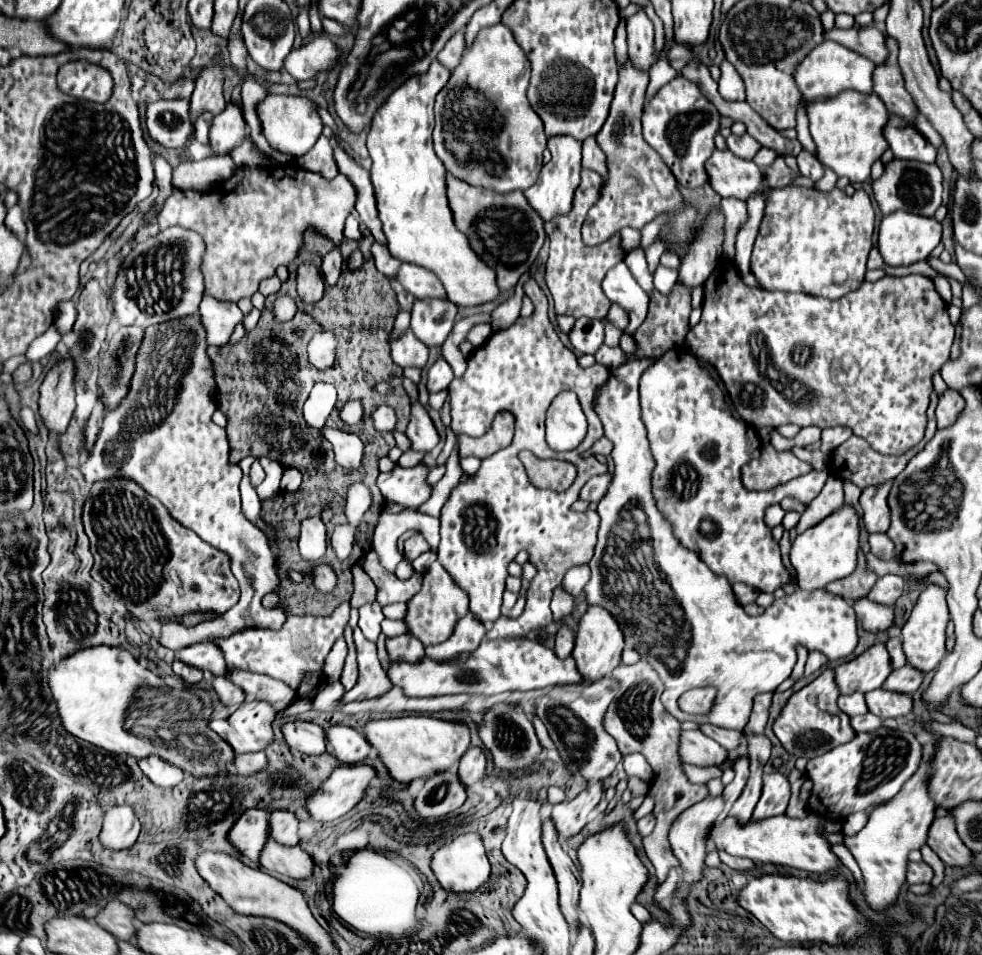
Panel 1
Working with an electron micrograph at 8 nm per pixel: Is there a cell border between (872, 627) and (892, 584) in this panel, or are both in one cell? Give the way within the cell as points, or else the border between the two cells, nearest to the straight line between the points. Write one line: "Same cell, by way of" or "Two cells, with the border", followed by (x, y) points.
Two cells, with the border (867, 598), (869, 598), (871, 601), (874, 601), (876, 604), (895, 607)

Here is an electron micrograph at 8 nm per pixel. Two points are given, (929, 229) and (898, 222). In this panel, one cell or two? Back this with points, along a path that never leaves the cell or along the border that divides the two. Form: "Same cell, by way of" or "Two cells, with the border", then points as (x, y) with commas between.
Same cell, by way of (909, 220)

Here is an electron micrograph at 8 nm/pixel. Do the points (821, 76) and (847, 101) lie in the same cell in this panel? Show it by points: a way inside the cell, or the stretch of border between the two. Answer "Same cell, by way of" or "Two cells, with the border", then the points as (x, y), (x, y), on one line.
Two cells, with the border (816, 156), (817, 145), (813, 141), (809, 129), (807, 105), (811, 101), (836, 97), (839, 93), (846, 90), (855, 90), (864, 94), (874, 92)

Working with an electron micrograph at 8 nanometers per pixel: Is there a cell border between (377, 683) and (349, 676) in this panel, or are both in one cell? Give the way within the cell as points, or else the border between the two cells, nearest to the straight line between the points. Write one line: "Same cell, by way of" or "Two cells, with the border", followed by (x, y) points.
Two cells, with the border (347, 691), (349, 691), (349, 689), (352, 689), (357, 684), (358, 679), (357, 652), (353, 639), (354, 629)

